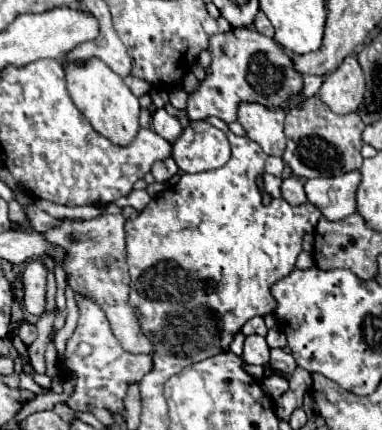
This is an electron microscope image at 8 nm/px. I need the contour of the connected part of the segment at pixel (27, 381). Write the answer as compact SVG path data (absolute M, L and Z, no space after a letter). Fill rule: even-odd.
M22 372L19 376L20 382L19 382L19 388L20 389L27 389L32 391L34 394L42 394L42 393L47 393L50 391L50 389L44 389L37 385L34 381L33 378L28 378L27 374Z

